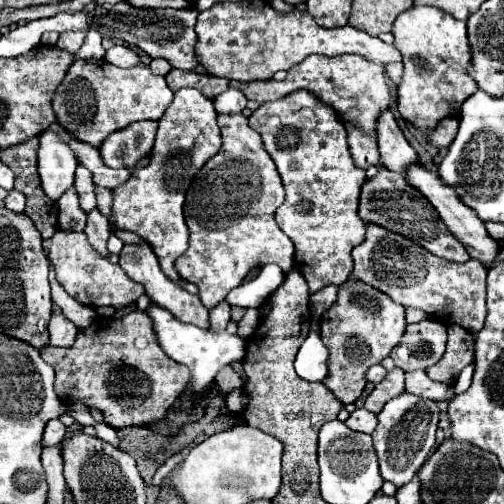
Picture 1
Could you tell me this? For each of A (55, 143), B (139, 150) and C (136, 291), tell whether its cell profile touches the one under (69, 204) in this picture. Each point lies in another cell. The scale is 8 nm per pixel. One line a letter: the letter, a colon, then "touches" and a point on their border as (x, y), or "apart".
A: touches (64, 192)
B: apart
C: touches (70, 229)

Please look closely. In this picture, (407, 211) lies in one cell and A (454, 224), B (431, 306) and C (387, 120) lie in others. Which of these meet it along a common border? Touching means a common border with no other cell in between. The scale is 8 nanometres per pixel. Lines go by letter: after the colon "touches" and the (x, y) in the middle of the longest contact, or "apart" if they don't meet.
A: touches (437, 213)
B: touches (417, 244)
C: touches (390, 169)

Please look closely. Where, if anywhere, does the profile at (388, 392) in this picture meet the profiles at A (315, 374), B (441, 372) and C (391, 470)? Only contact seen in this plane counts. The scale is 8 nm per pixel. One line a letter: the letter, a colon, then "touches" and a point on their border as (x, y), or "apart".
A: apart
B: apart
C: touches (389, 400)

